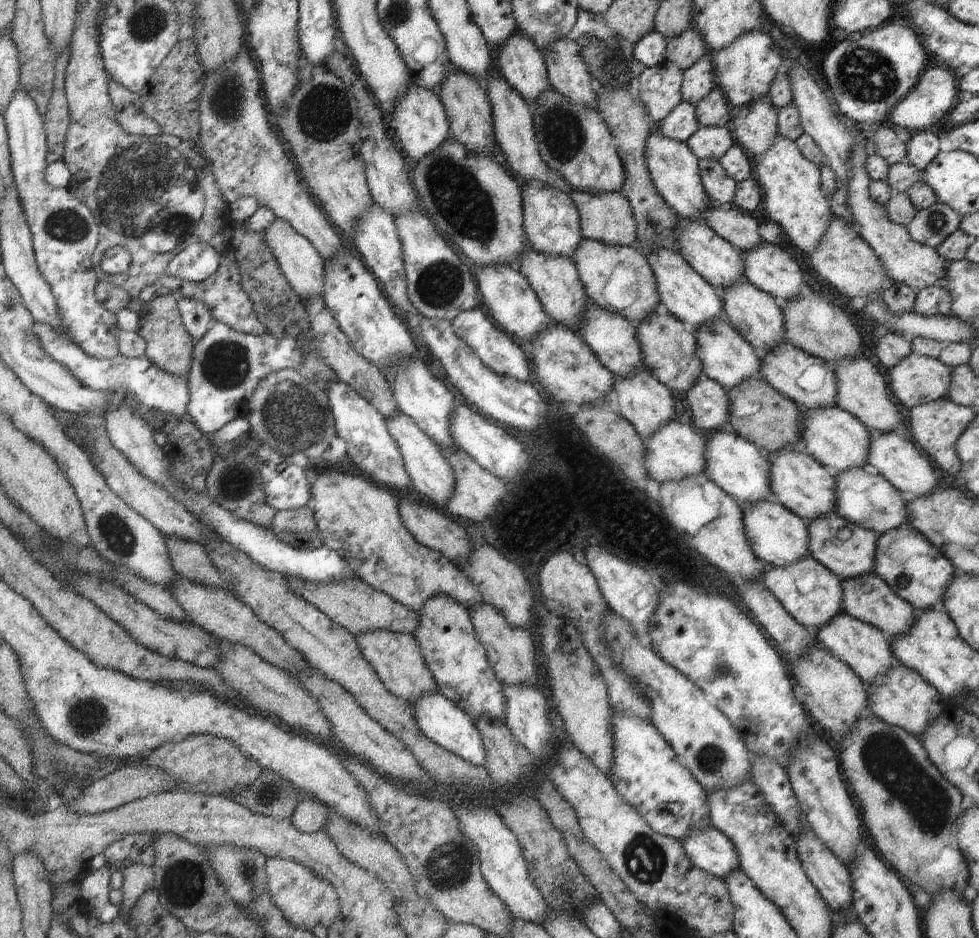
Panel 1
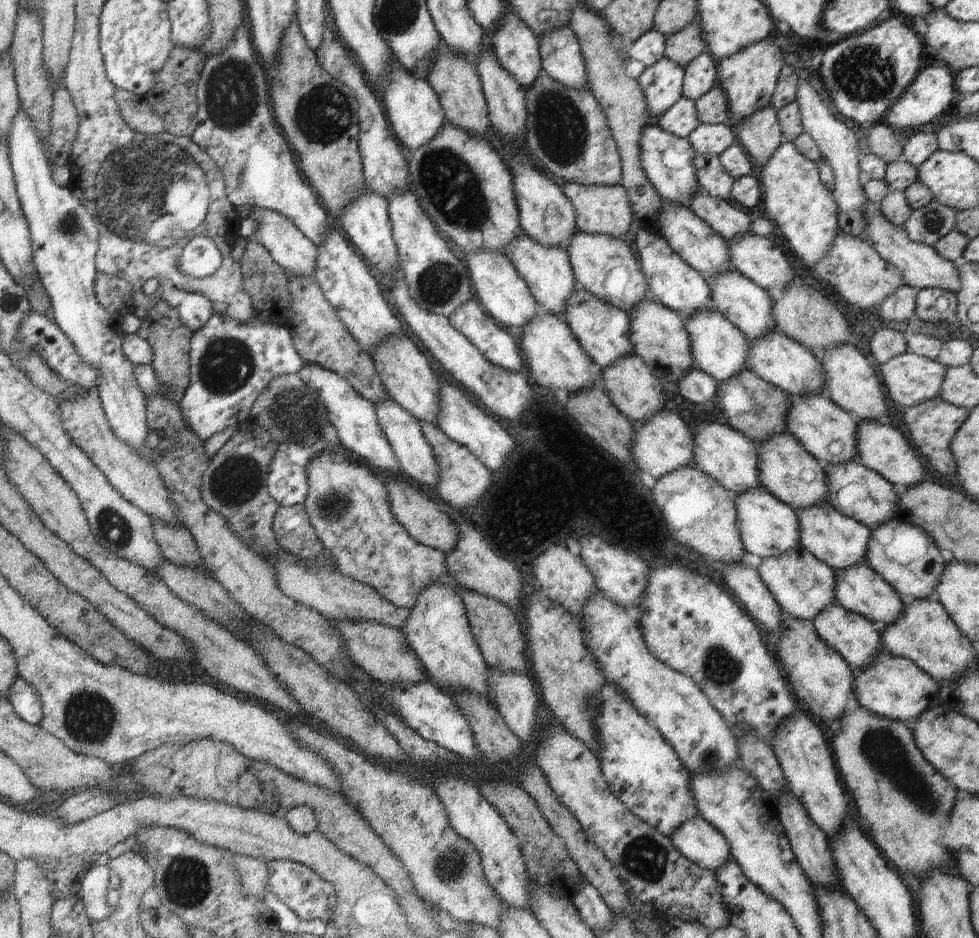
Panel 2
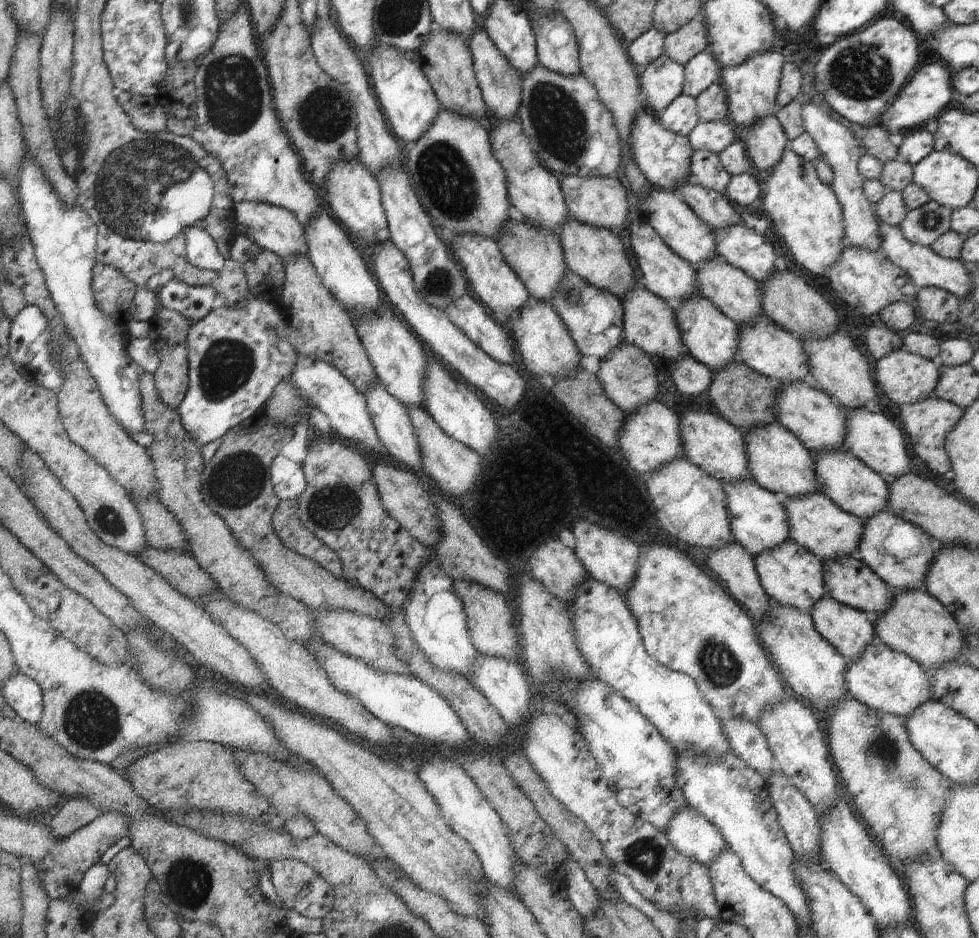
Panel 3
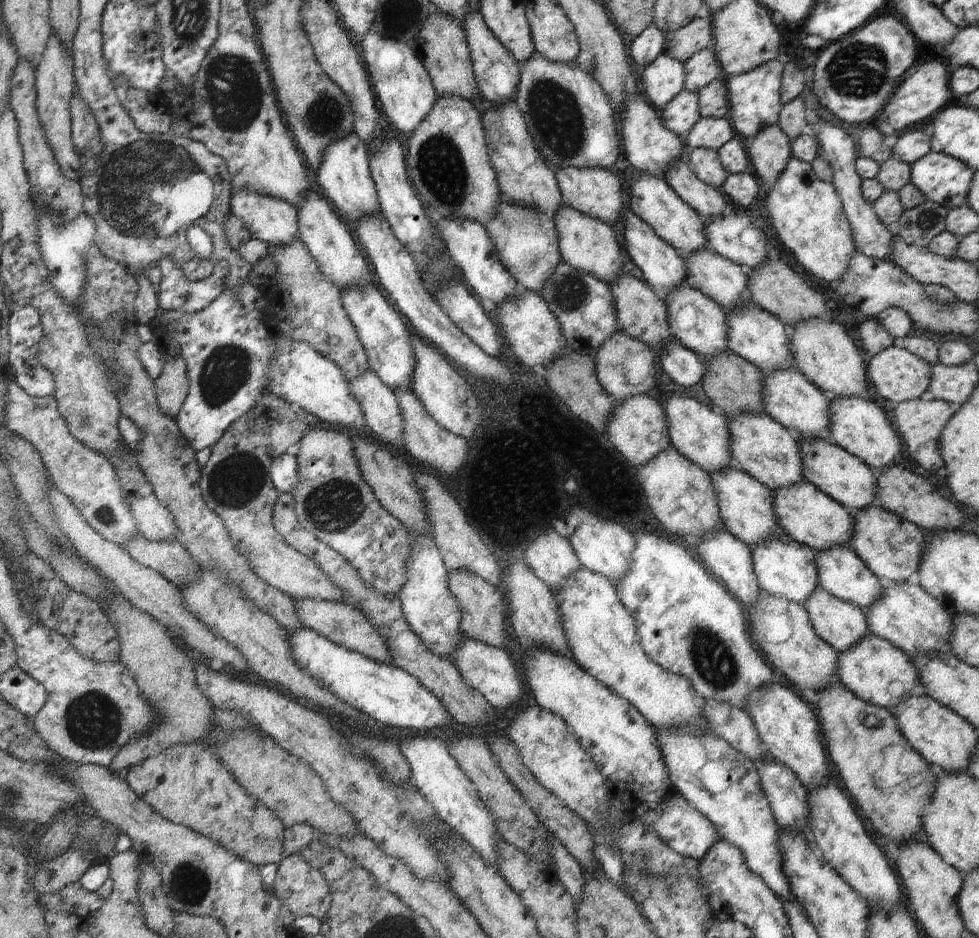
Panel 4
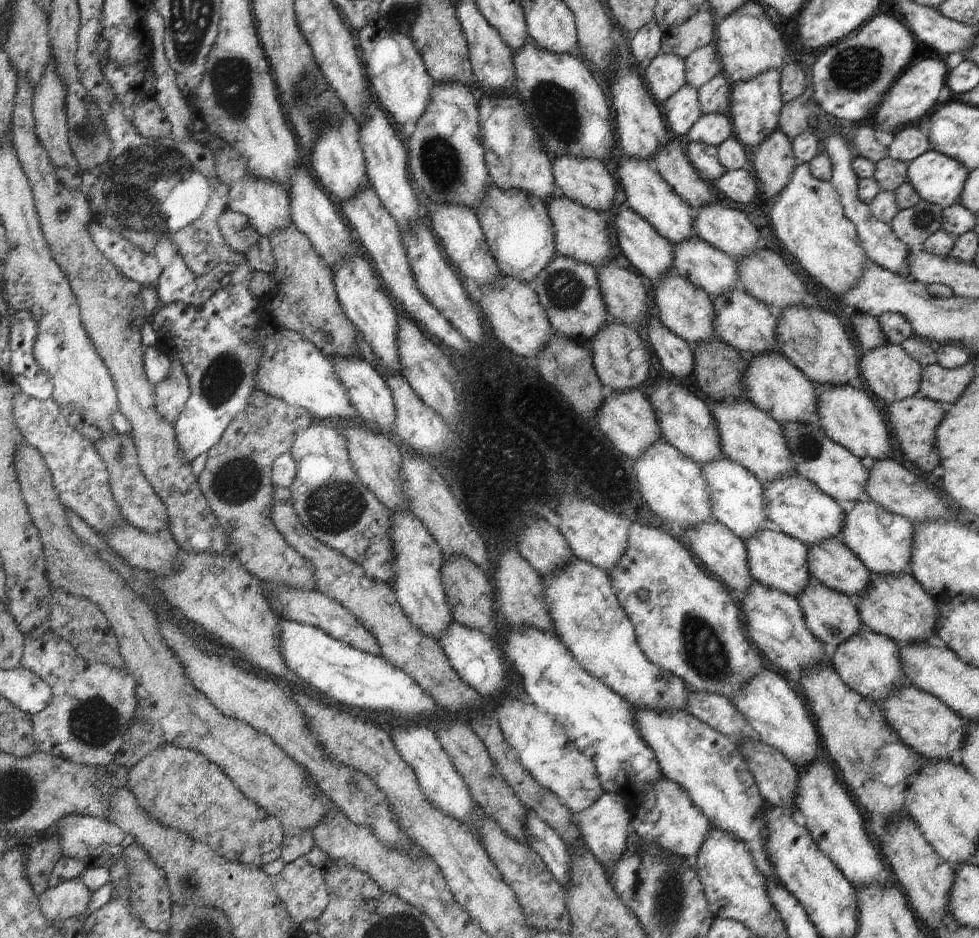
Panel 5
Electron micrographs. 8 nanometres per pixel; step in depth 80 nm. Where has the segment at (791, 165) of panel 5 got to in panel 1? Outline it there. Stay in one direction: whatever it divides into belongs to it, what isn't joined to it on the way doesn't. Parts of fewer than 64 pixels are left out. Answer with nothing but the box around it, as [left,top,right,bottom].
[734,99,778,157]

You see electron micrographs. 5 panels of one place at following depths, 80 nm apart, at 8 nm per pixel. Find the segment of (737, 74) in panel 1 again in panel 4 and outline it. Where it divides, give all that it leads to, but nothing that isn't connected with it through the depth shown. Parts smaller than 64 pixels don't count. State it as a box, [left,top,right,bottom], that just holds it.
[724,59,783,141]

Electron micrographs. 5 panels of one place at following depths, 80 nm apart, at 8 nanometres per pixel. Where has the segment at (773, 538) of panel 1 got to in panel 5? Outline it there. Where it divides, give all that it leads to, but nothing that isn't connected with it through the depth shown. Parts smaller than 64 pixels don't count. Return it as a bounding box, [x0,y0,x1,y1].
[699,456,771,540]

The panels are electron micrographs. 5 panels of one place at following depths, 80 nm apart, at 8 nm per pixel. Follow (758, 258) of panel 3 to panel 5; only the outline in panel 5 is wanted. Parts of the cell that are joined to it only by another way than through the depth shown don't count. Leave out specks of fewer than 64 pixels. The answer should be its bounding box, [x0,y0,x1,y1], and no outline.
[692,200,760,260]

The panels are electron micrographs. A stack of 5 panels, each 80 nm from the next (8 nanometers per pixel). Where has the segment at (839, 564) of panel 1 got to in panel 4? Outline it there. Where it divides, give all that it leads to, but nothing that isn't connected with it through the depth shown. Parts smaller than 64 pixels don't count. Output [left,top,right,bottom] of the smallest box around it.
[772,480,853,552]

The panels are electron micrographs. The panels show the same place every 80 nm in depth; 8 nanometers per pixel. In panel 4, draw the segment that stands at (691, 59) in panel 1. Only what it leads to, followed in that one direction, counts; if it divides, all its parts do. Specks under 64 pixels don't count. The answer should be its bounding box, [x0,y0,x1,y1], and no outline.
[663,17,714,63]

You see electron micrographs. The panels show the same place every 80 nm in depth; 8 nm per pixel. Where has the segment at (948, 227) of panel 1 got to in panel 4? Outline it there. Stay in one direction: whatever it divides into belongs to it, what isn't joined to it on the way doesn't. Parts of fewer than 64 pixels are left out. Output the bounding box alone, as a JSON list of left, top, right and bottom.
[888,201,949,247]

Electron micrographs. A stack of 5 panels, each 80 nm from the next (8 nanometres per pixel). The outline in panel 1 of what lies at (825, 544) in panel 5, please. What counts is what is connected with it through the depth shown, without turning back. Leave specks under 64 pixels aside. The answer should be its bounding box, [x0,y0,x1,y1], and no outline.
[841,573,916,638]

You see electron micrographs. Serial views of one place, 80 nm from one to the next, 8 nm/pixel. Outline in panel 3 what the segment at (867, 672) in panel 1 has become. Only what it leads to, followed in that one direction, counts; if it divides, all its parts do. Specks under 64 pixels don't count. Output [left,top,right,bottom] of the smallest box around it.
[810,596,875,660]

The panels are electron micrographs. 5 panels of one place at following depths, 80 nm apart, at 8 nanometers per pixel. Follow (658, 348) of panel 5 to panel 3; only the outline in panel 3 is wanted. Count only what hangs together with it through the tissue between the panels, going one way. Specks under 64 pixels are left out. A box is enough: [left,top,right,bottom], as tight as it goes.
[667,354,713,396]

